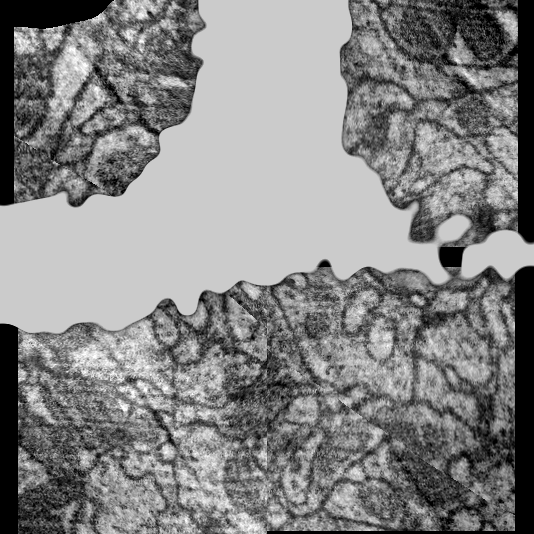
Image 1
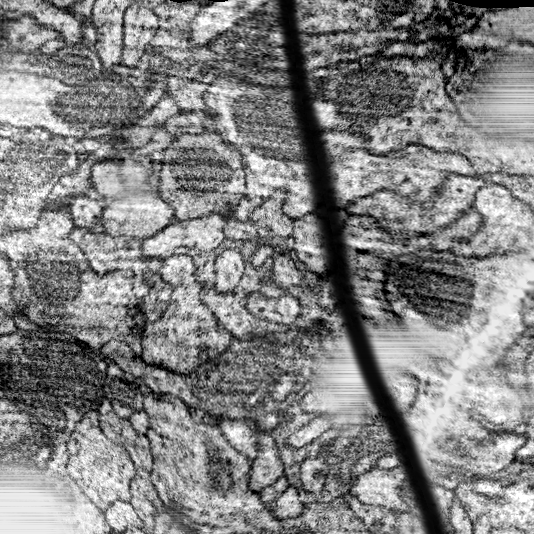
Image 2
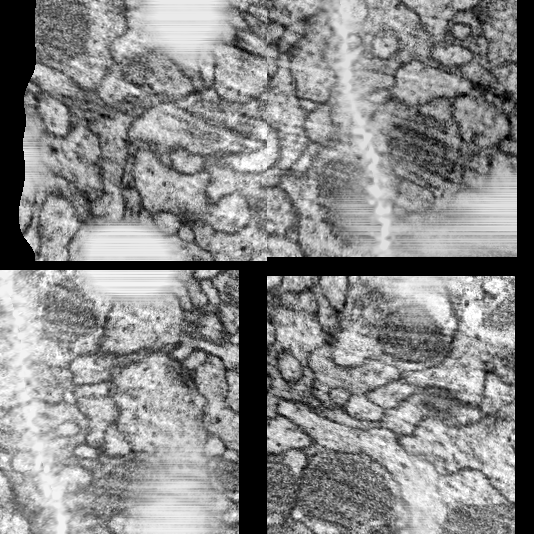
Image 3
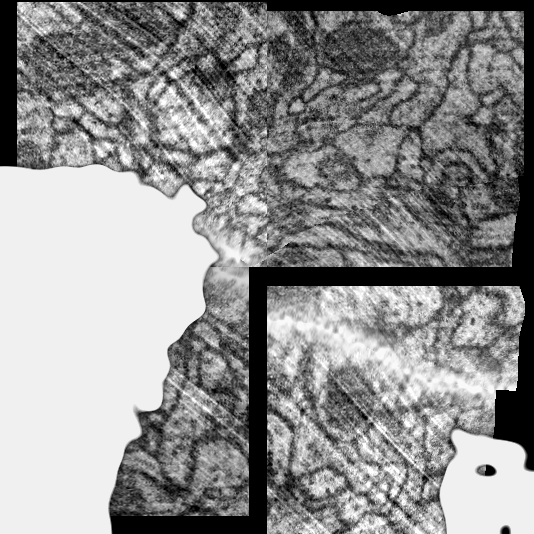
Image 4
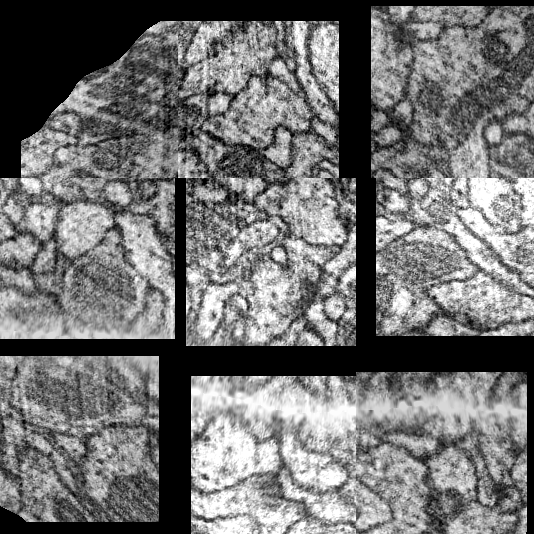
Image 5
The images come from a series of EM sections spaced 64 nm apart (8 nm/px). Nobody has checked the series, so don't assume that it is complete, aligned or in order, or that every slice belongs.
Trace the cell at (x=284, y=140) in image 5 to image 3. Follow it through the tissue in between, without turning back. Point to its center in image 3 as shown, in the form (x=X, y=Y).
(x=113, y=443)

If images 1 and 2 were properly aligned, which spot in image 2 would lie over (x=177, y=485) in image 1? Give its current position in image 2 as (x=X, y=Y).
(x=151, y=458)

